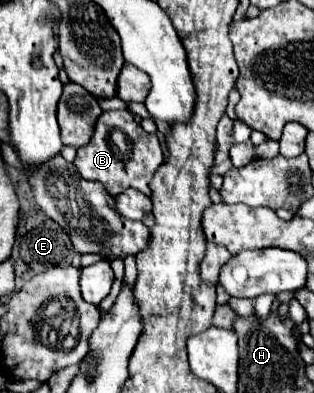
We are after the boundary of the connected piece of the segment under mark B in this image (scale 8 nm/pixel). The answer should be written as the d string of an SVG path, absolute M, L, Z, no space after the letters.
M128 109L104 111L96 121L96 129L90 143L80 147L74 159L78 173L88 181L100 181L112 197L116 197L128 187L134 187L140 193L150 195L150 179L162 163L164 159L158 137L146 133L140 127L140 123L134 121L134 115Z

